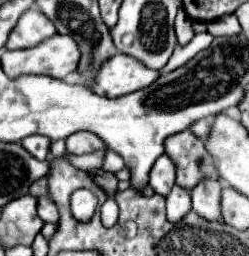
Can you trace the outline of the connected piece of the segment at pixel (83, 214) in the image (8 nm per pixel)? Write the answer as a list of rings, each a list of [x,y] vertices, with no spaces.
[[[79,189],[72,194],[72,214],[77,221],[88,222],[97,205],[98,199],[89,189]]]

